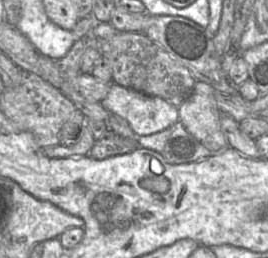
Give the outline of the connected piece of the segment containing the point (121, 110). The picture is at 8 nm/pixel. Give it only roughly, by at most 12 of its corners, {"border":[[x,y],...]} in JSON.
{"border":[[114,83],[101,104],[138,137],[179,122],[163,98]]}

